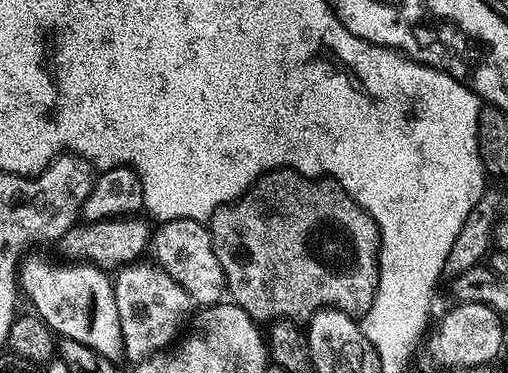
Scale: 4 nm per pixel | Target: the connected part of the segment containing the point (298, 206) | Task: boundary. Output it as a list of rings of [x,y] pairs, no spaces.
[[[288,169],[268,171],[240,199],[220,207],[207,221],[207,226],[215,249],[215,257],[219,257],[219,265],[225,274],[228,298],[236,303],[238,307],[242,307],[251,318],[257,320],[258,324],[268,325],[274,319],[308,321],[312,319],[315,312],[322,309],[343,311],[347,315],[360,317],[371,309],[373,298],[377,292],[381,235],[377,232],[376,221],[342,187],[338,187],[321,177],[301,175],[298,171]]]

